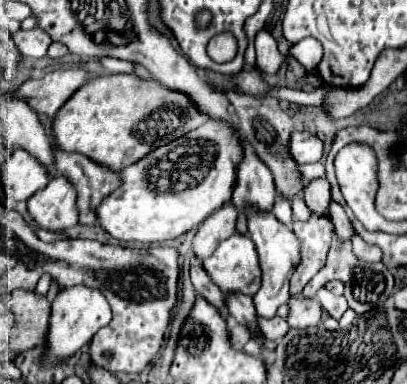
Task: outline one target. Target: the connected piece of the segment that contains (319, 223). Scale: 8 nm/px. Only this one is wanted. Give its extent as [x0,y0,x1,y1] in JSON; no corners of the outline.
[290,215,332,293]

